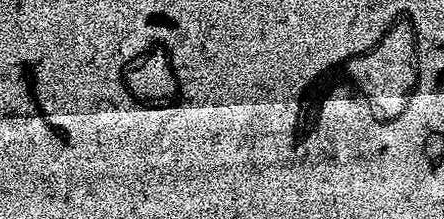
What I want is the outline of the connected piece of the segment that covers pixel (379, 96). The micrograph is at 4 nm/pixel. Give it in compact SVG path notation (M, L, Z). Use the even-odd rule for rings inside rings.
M398 21L389 28L381 41L373 46L372 51L356 55L347 64L352 86L369 104L374 116L394 119L407 109L409 98L417 87L417 34L408 21Z

